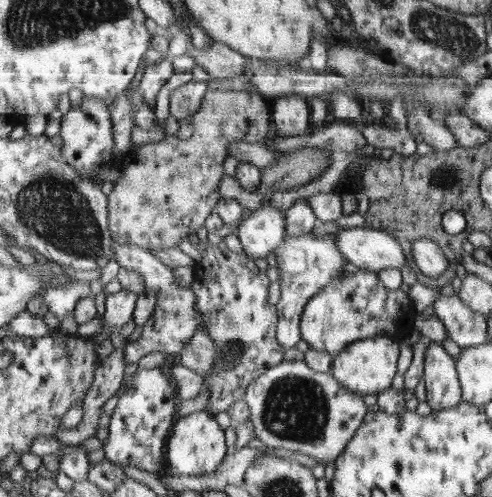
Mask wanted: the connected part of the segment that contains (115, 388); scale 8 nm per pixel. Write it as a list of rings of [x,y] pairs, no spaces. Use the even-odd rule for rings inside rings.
[[[125,347],[116,349],[108,358],[101,358],[101,365],[96,371],[95,382],[83,400],[82,420],[70,434],[60,434],[58,438],[65,445],[77,445],[90,440],[100,426],[100,416],[104,414],[104,406],[112,396],[116,396],[125,379],[126,370]]]

